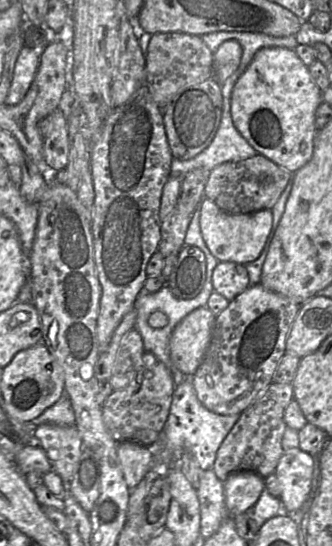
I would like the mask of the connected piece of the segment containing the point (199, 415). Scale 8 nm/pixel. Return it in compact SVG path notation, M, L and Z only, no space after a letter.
M186 377L174 388L167 421L156 441L159 442L160 450L159 475L165 475L171 465L177 465L180 452L189 452L197 460L201 469L212 469L221 443L239 417L240 414L221 415L208 410L197 398L192 378Z

